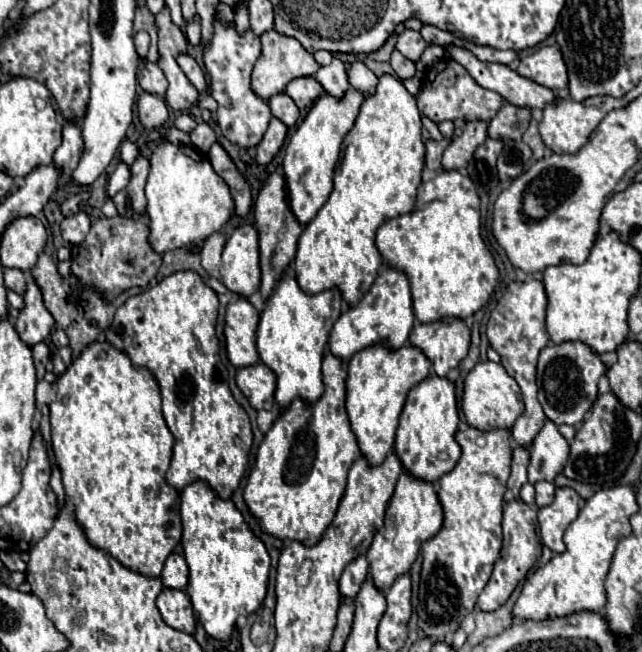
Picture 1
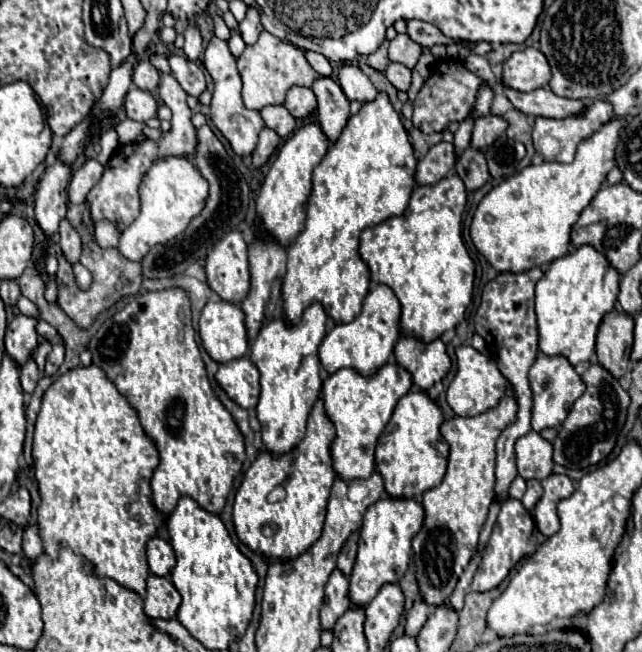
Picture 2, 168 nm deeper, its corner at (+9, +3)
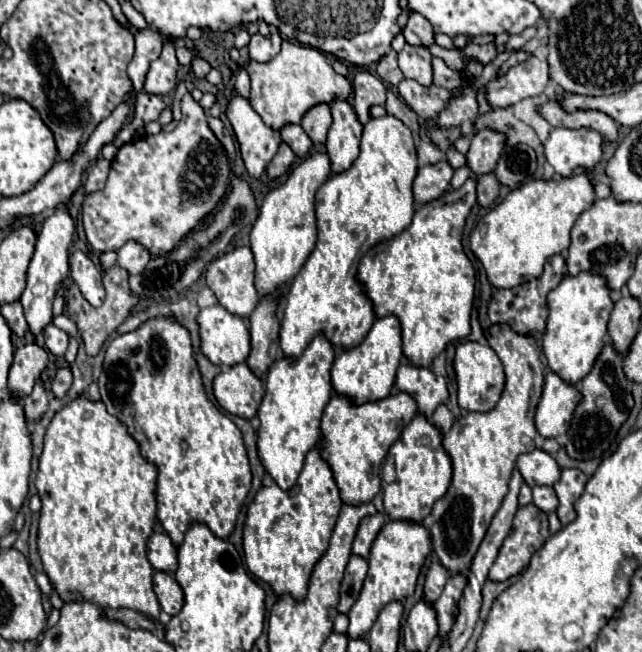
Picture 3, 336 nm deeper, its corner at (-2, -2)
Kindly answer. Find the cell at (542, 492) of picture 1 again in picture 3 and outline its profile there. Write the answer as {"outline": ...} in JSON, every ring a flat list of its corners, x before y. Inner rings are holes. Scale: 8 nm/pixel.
{"outline":[[534,486,532,494,534,494,534,506,538,506,542,512,548,514,548,512,556,510,558,496,552,486]]}

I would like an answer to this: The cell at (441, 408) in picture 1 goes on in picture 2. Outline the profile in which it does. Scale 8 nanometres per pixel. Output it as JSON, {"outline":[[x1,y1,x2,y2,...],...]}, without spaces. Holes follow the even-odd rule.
{"outline":[[413,389,399,399,375,451,375,463,383,475,387,495,419,499,427,489,441,483,449,457,449,445,441,439,441,425,443,409,427,391]]}

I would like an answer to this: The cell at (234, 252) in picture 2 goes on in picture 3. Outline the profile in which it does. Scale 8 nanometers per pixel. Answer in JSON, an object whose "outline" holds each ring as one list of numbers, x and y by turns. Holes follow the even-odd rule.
{"outline":[[246,246,234,248,232,252,210,262,204,278,206,278,206,286,214,292,220,306,224,306,230,314,248,318,252,314,252,310,256,308,256,304,260,302,260,296,254,288,254,258,252,258,250,248,246,248]]}

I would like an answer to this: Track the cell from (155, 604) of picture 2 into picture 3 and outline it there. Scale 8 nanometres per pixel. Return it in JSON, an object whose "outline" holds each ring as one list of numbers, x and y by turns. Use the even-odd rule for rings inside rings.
{"outline":[[154,572,154,592,158,596,160,608,166,614,176,616,176,612,180,612,180,604,184,604,184,596,180,596,180,584,172,580,172,574]]}

